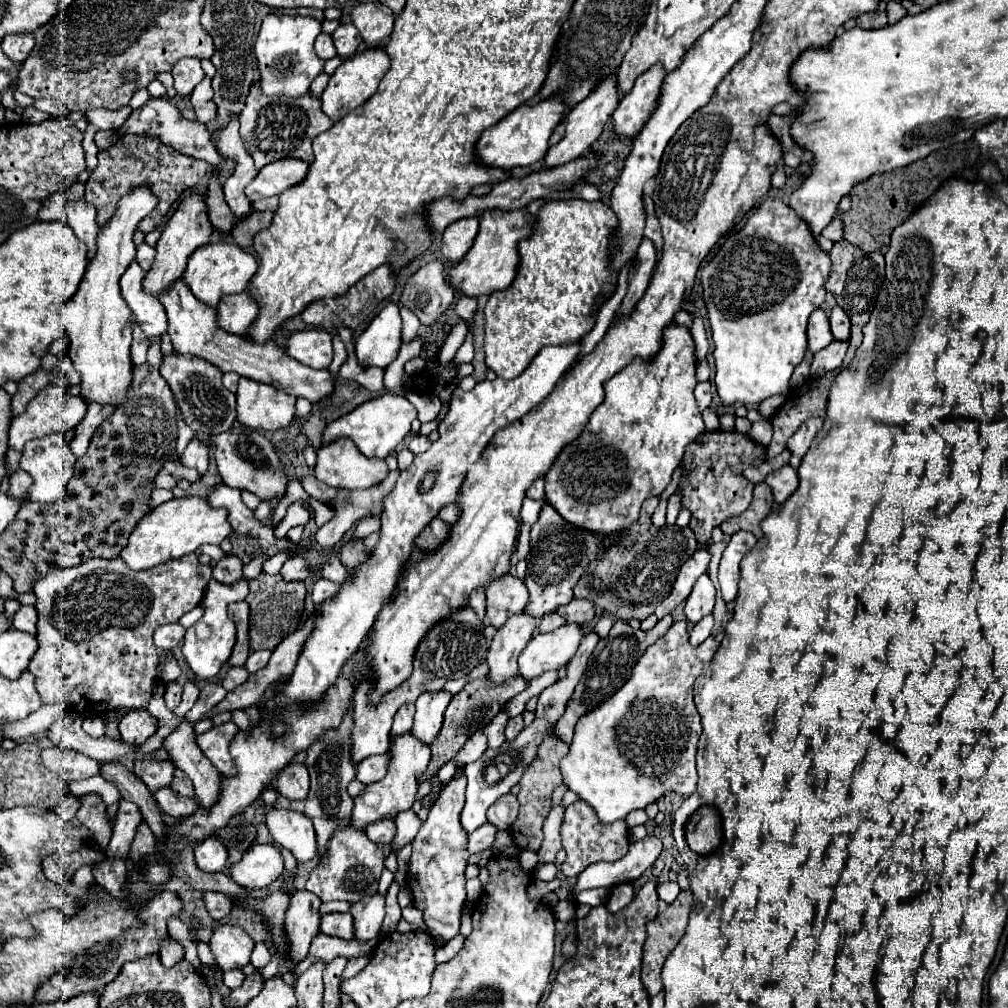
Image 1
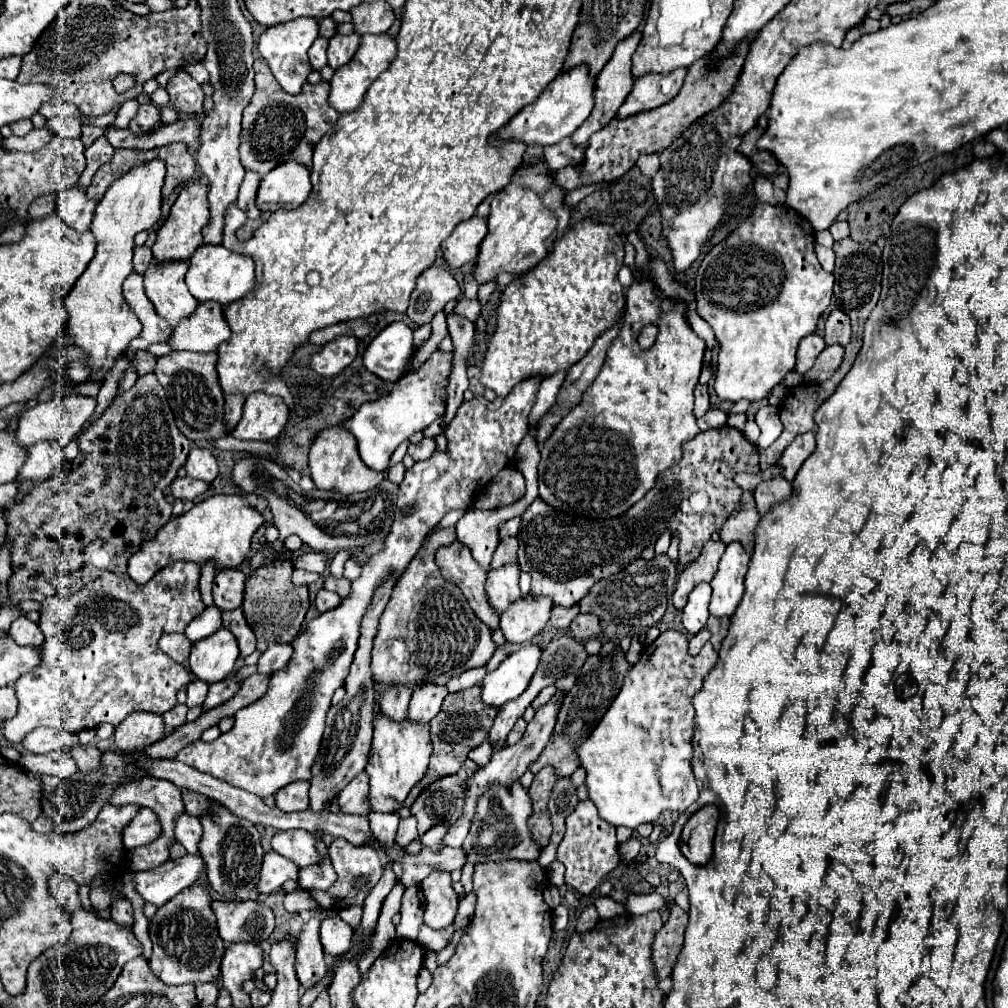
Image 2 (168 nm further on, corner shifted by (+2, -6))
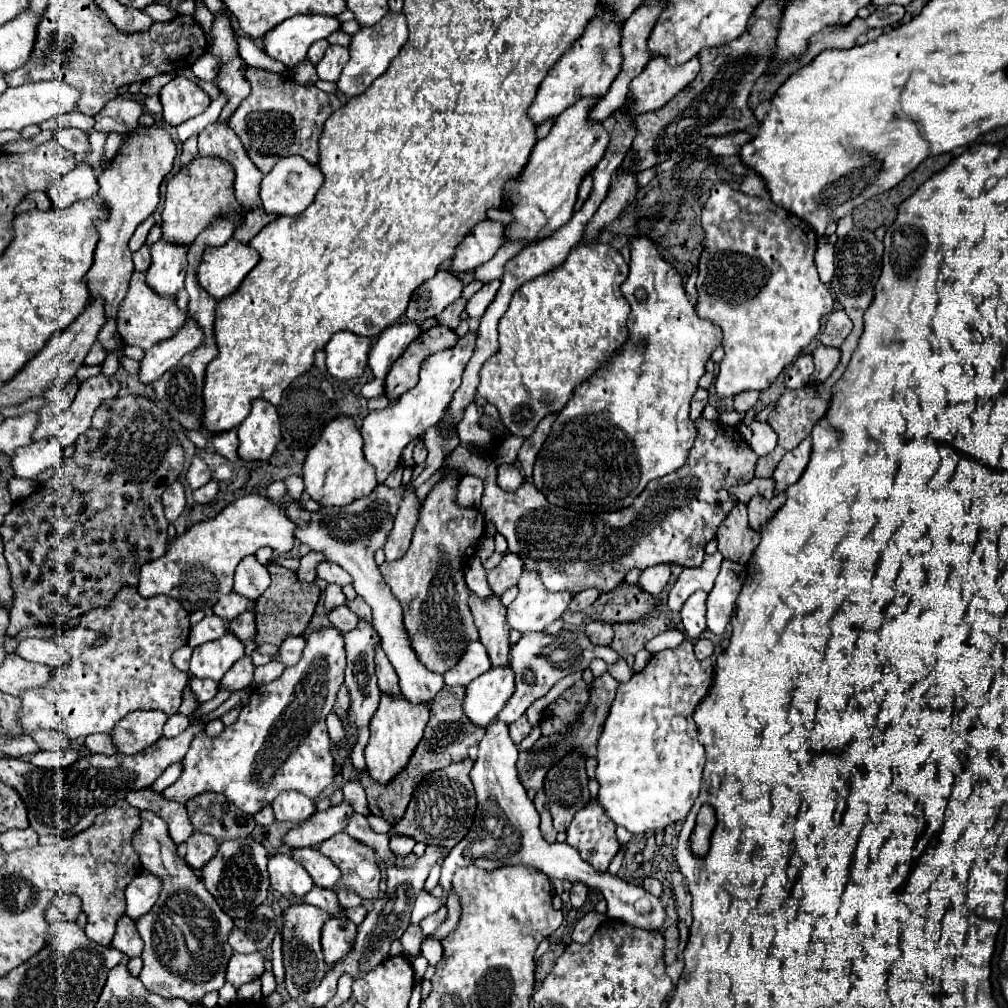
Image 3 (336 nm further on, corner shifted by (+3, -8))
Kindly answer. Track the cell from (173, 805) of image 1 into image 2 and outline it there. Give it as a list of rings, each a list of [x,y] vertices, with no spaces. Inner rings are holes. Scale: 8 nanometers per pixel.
[[[187,812],[177,816],[177,820],[175,820],[175,838],[187,848],[189,854],[197,852],[201,832],[203,830],[201,830],[201,824],[199,824],[197,816],[189,816]]]

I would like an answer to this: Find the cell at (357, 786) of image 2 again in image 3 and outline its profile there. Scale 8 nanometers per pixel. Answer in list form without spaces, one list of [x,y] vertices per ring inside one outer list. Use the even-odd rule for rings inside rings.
[[[342,802],[338,806],[332,806],[324,812],[316,812],[312,818],[304,820],[296,828],[288,830],[282,838],[284,846],[288,848],[308,848],[316,846],[336,832],[342,832],[346,828],[348,818],[352,816],[352,806],[348,802]]]

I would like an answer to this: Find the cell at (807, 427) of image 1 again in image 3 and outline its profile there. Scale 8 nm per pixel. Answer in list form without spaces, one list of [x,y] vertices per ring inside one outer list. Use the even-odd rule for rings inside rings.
[[[806,438],[800,446],[796,446],[794,450],[786,452],[784,458],[780,460],[780,464],[776,466],[774,472],[774,482],[776,482],[776,494],[784,492],[788,486],[796,484],[804,472],[804,468],[808,466],[810,460],[810,440]]]

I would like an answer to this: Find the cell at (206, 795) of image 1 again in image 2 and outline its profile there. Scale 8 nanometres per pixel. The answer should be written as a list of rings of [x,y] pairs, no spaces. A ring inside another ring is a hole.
[[[211,802],[209,812],[205,812],[205,816],[199,816],[199,820],[203,824],[199,854],[205,860],[205,872],[211,888],[219,892],[223,900],[257,900],[259,894],[253,890],[253,886],[259,880],[263,850],[255,824],[233,816],[217,802]]]

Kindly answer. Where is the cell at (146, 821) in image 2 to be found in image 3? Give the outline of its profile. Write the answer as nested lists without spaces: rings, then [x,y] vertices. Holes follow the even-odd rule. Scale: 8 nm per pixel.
[[[140,812],[140,830],[134,836],[134,848],[140,854],[142,868],[150,874],[156,874],[162,880],[162,890],[156,906],[148,914],[144,914],[138,922],[138,934],[144,940],[144,968],[140,972],[140,980],[146,990],[152,994],[158,994],[162,998],[184,998],[188,1004],[200,1004],[202,996],[220,990],[224,986],[224,976],[226,976],[226,966],[232,956],[232,948],[228,946],[228,934],[232,932],[232,918],[224,914],[224,910],[214,902],[212,894],[204,890],[204,884],[196,872],[176,854],[176,844],[172,844],[172,838],[168,836],[168,826],[166,822],[154,814],[154,812]]]

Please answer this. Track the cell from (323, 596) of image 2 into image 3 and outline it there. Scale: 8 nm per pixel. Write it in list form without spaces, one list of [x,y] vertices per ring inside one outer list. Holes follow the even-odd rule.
[[[340,606],[340,608],[332,610],[328,614],[328,618],[330,618],[332,626],[336,626],[342,634],[346,634],[348,630],[354,630],[356,622],[358,622],[358,616],[352,610],[348,610],[348,606]]]

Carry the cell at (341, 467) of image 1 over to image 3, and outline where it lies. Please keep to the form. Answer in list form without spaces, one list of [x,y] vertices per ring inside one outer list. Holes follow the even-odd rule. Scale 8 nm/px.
[[[336,416],[326,424],[320,440],[308,450],[302,478],[306,484],[306,494],[322,506],[348,506],[348,502],[364,498],[376,488],[378,482],[374,476],[374,466],[368,464],[362,454],[362,436],[354,418]]]

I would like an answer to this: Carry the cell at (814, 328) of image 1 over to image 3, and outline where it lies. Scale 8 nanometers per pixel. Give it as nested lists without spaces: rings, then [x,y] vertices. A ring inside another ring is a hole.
[[[802,354],[798,356],[798,360],[786,370],[786,378],[784,378],[784,386],[790,388],[790,390],[796,390],[800,386],[806,386],[808,384],[808,378],[814,370],[814,364],[812,364],[812,356],[810,354]]]

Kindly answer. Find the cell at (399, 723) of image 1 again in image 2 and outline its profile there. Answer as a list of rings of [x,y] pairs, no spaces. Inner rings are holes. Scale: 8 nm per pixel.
[[[391,686],[381,694],[381,712],[395,720],[401,722],[407,718],[407,708],[411,700],[411,690],[405,686]]]

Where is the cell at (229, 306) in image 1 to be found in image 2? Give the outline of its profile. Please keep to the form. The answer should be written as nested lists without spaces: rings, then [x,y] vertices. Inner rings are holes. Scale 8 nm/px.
[[[199,304],[193,316],[183,320],[171,334],[173,350],[217,352],[219,344],[229,340],[231,330],[223,316],[221,304]]]

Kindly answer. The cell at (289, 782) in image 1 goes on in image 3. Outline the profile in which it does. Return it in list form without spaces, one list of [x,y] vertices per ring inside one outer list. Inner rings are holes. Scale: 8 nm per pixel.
[[[284,792],[276,798],[276,802],[272,802],[274,808],[274,818],[278,822],[304,822],[306,818],[310,818],[316,810],[314,810],[314,802],[310,798],[304,798],[304,794],[300,792]]]

